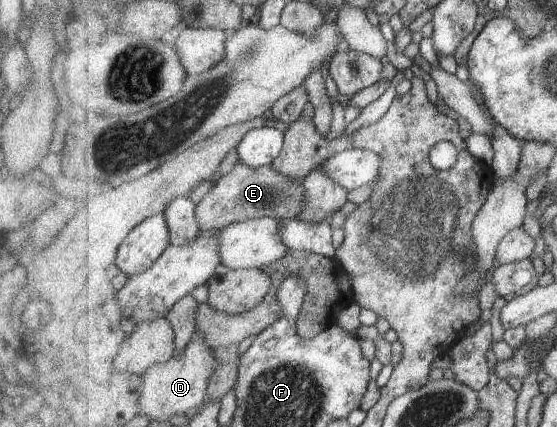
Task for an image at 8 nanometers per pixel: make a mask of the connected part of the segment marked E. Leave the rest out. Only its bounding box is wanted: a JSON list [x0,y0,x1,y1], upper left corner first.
[196,161,304,232]

